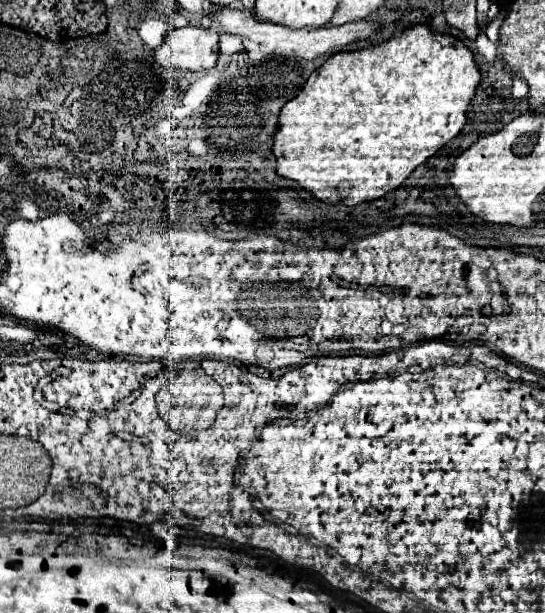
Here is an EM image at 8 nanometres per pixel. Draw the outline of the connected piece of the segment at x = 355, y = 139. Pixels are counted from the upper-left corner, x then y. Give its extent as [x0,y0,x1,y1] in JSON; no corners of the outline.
[273,24,481,206]

